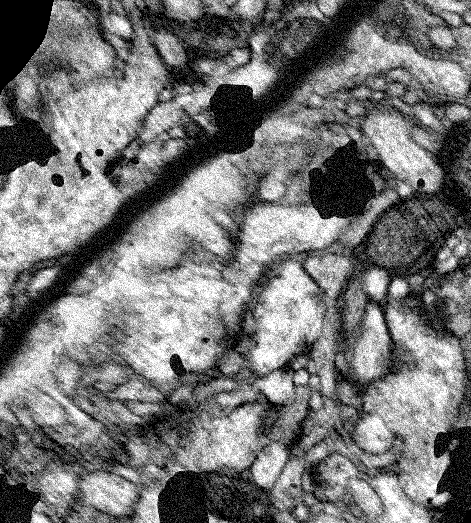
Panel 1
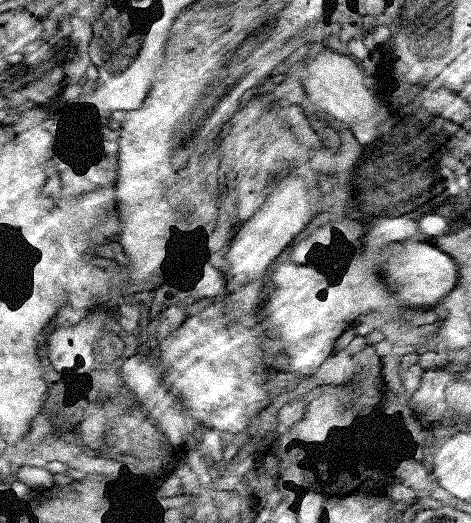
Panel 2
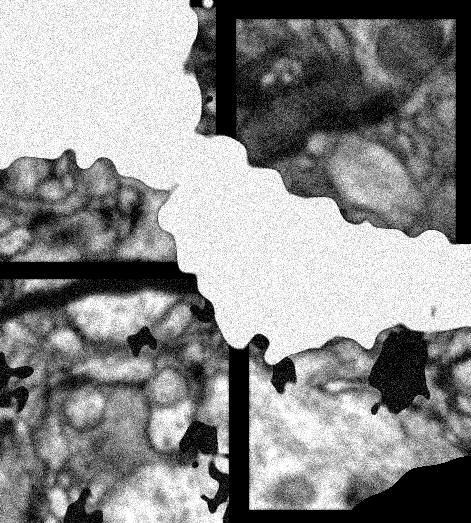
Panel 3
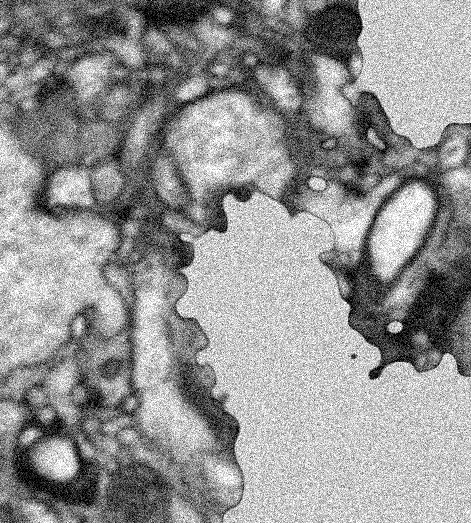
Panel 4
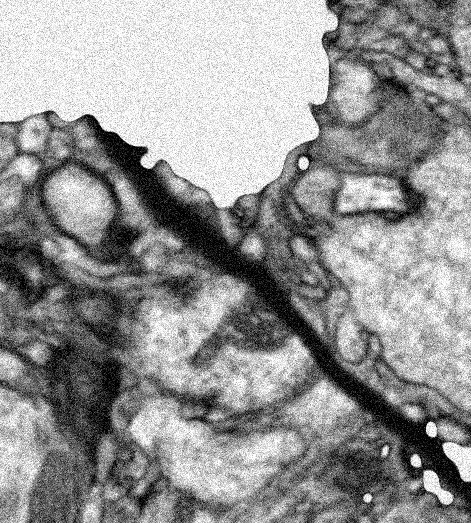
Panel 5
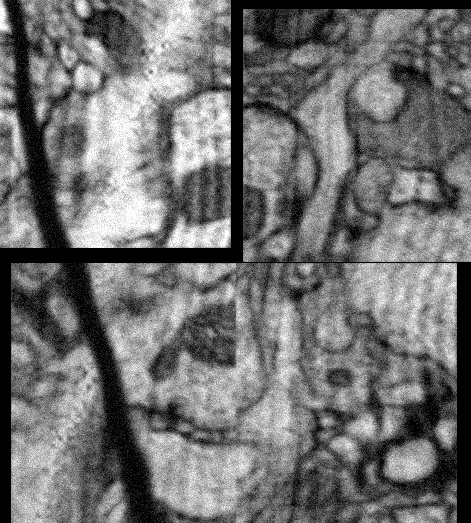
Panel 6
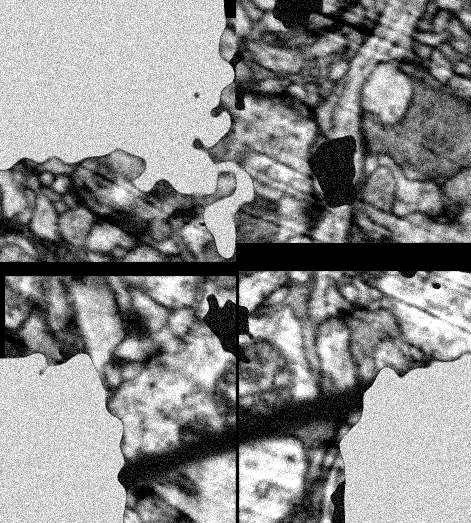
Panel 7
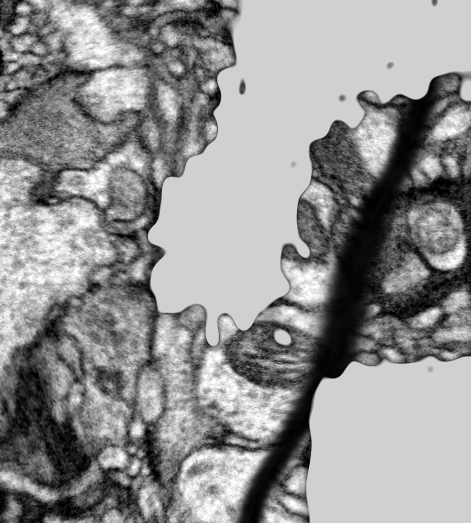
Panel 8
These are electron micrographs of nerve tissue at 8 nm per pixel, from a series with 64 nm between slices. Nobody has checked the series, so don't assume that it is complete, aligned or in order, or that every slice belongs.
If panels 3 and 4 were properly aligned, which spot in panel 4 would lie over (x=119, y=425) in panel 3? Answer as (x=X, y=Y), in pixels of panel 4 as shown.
(x=86, y=136)

